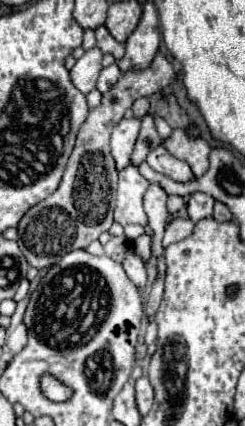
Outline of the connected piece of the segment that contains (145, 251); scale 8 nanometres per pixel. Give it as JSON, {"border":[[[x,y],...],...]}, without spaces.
{"border":[[[143,233],[141,237],[137,237],[137,239],[131,243],[131,247],[133,247],[135,253],[143,259],[143,263],[149,261],[149,257],[151,257],[151,237],[149,237],[147,233]]]}

